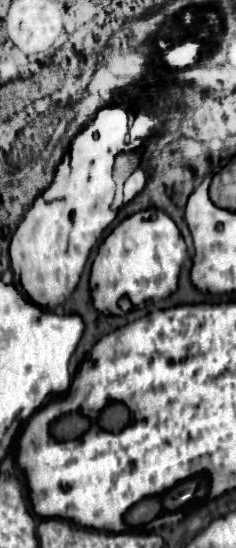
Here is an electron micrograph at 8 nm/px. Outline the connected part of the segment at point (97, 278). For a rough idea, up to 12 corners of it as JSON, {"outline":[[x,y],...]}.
{"outline":[[140,210],[100,244],[92,304],[122,316],[178,286],[186,244],[162,210]]}

